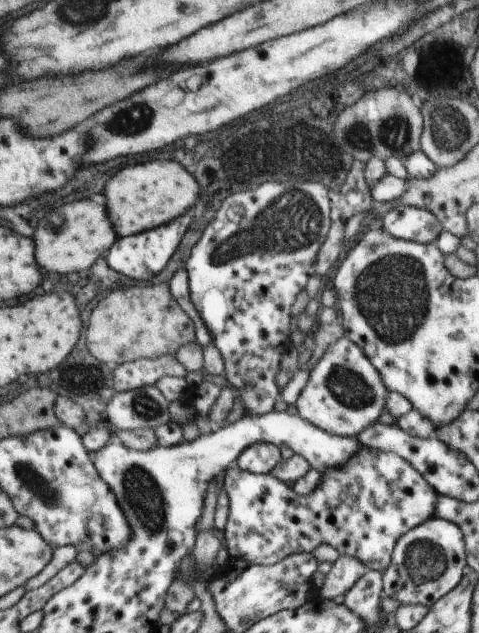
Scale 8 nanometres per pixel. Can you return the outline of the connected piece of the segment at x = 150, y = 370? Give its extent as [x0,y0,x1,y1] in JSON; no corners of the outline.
[114,355,186,393]

